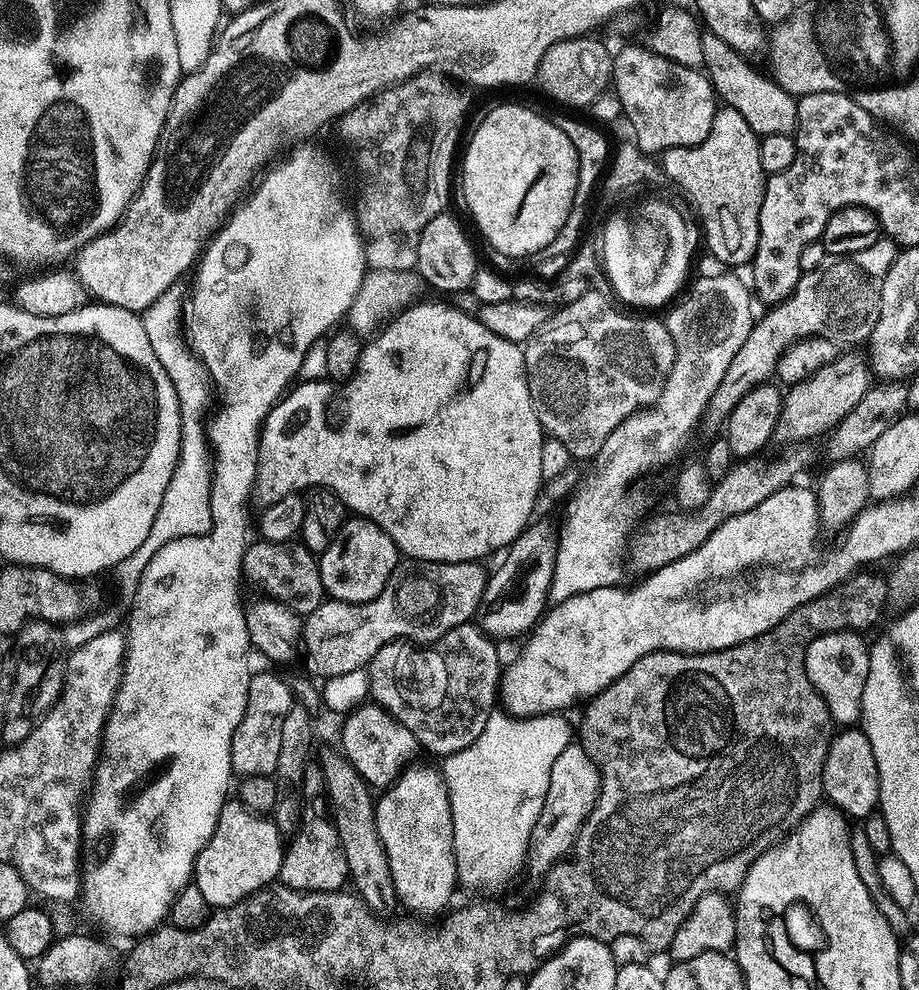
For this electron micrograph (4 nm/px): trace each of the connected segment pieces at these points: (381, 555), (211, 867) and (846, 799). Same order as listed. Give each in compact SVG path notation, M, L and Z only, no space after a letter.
M353 515L351 518L345 519L338 534L330 542L330 546L326 546L326 550L319 553L318 559L322 574L322 586L331 599L348 603L364 603L370 602L376 595L382 593L387 580L400 564L402 556L396 551L396 544L390 538L390 534L386 534L386 530L382 530L382 526L370 522L365 516Z
M236 798L224 803L214 834L196 859L194 882L208 905L213 909L235 909L250 894L267 889L267 884L279 877L282 866L286 844L283 839L280 841L280 836L282 832L276 827L275 819L252 812Z
M848 726L833 735L832 741L828 743L822 782L824 796L832 799L829 801L839 808L845 817L863 818L877 811L880 802L878 762L874 762L874 750L870 750L870 742L859 727Z

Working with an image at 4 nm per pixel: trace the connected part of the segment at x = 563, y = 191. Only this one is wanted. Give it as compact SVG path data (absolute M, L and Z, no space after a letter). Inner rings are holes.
M500 104L481 118L468 140L468 149L463 149L462 160L463 156L464 204L477 230L484 235L484 244L513 258L532 258L550 246L570 214L578 188L578 154L554 119L539 116L524 104Z

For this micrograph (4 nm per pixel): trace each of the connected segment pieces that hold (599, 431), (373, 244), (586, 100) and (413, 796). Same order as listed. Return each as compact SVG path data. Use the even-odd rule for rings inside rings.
M591 290L586 294L582 294L577 301L563 305L559 309L560 312L555 313L554 318L549 319L540 331L533 334L523 345L524 350L524 369L528 375L528 389L530 390L530 398L534 410L540 419L540 425L549 437L562 442L569 454L577 461L591 461L600 453L602 446L606 442L606 438L610 438L610 434L614 434L614 430L618 430L618 426L622 426L622 422L626 422L626 418L630 418L633 414L644 408L650 408L656 403L656 399L662 394L662 390L668 381L670 370L674 366L674 338L670 338L670 330L667 323L663 319L655 320L652 314L638 314L642 316L627 316L624 312L619 312L606 297L600 293L600 290Z
M435 71L420 72L383 89L375 98L362 102L343 117L344 136L356 147L356 164L364 175L358 223L366 241L364 258L369 269L411 273L418 258L418 237L422 230L426 230L426 222L449 207L452 159L455 156L457 159L456 143L460 140L464 115L468 112L467 98L460 92L452 92L451 86L443 75Z
M591 35L576 36L573 40L563 40L546 54L536 71L536 80L540 88L552 100L560 104L569 104L572 108L587 109L602 93L609 91L612 82L613 53L600 40L592 40Z
M415 764L405 767L383 789L381 796L384 797L375 801L376 825L390 862L399 903L413 904L424 912L436 912L447 906L452 891L458 888L456 853L452 851L454 822L441 769Z

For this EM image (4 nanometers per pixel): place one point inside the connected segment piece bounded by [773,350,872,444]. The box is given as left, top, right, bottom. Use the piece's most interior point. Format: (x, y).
(820, 402)

